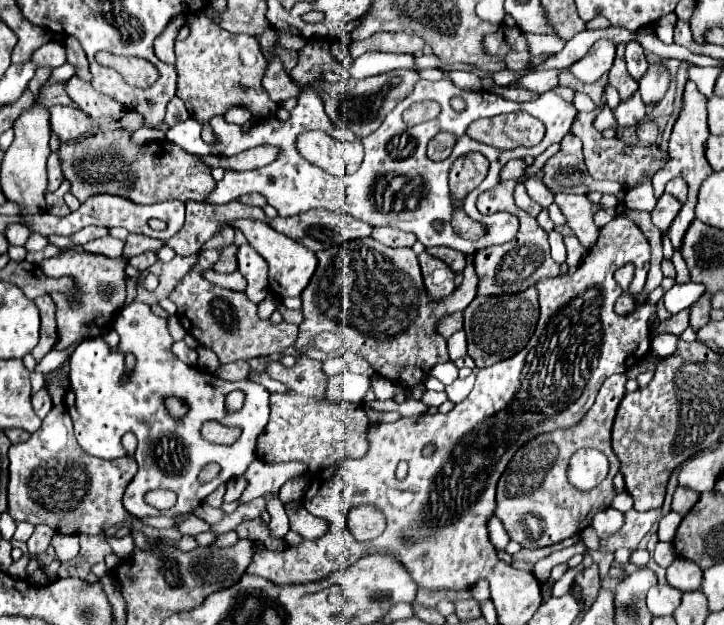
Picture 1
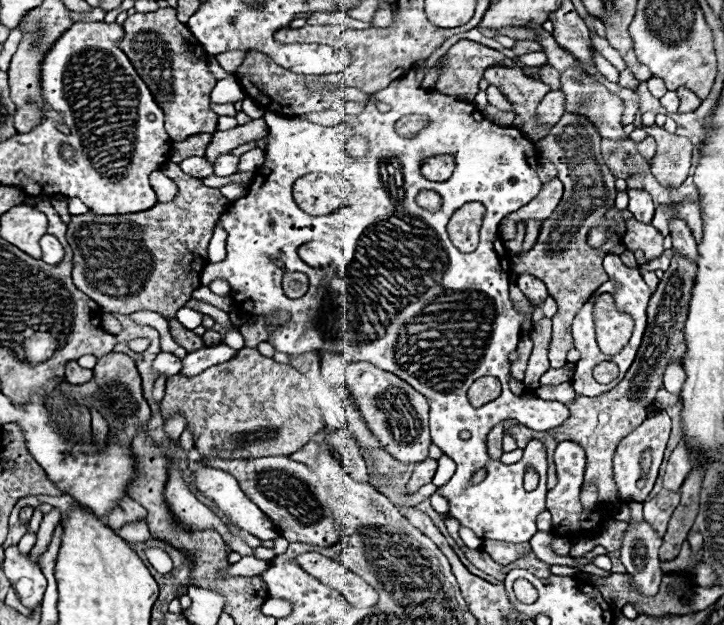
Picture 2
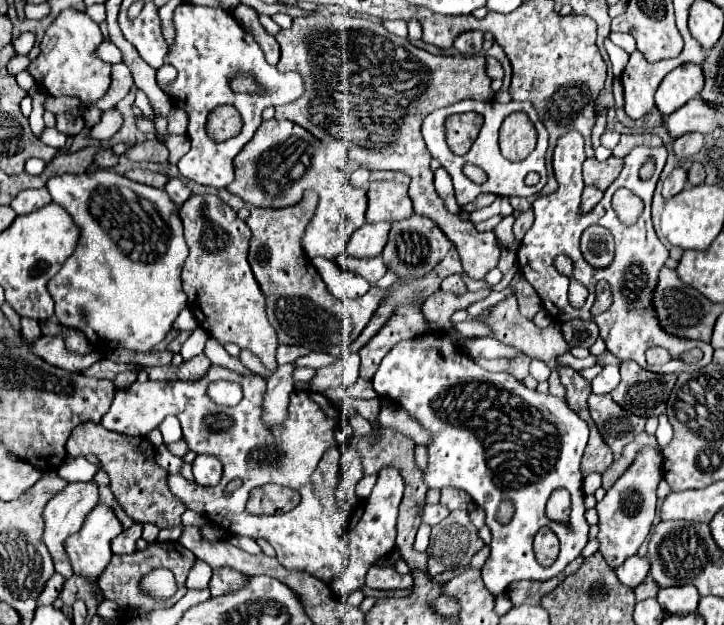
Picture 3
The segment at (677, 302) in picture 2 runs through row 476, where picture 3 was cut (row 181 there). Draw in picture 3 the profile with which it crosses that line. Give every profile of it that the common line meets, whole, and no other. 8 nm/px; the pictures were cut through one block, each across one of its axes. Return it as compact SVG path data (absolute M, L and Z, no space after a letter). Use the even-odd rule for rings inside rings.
M610 156L606 162L598 162L596 158L588 158L584 162L584 182L592 184L600 190L606 190L622 172L622 158Z

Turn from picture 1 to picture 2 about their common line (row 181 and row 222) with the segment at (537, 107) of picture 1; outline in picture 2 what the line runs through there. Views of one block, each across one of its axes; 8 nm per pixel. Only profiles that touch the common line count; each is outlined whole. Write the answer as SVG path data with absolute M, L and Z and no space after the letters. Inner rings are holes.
M410 70L410 74L406 74L406 78L400 78L398 82L392 82L386 90L376 92L374 98L366 104L366 108L364 108L364 112L362 112L360 116L346 116L346 120L340 122L340 124L336 124L336 126L318 126L318 124L312 124L312 122L306 122L306 120L278 116L278 114L274 114L274 112L266 112L266 114L264 114L264 120L266 120L268 126L270 126L266 160L264 160L264 164L260 166L260 170L256 172L252 184L248 186L248 194L246 194L244 198L236 200L236 202L226 210L226 214L222 216L224 230L228 232L228 240L226 240L226 250L228 250L228 254L226 254L224 260L220 260L220 262L210 262L210 264L202 270L202 284L204 284L204 286L210 286L210 282L214 282L216 278L226 280L226 282L230 284L230 288L232 288L234 308L236 308L242 316L246 316L246 318L252 318L252 316L266 316L266 318L268 318L268 316L272 316L276 310L286 310L286 312L290 312L290 320L288 320L286 324L280 324L280 326L272 328L272 332L270 332L270 336L268 336L268 342L270 342L278 352L286 352L286 354L306 354L306 352L338 352L338 354L340 354L340 352L350 352L350 354L342 354L348 362L358 362L358 360L370 362L370 364L378 366L380 370L388 370L388 372L400 376L400 378L402 378L404 382L408 382L410 386L414 386L420 394L424 394L424 396L428 398L428 404L430 404L430 434L432 434L432 442L434 442L446 456L450 456L450 458L456 462L456 474L448 480L448 484L444 484L442 488L438 488L438 492L450 502L448 514L450 514L452 518L456 518L464 528L470 528L480 540L500 540L500 542L514 542L514 544L518 544L518 542L528 542L528 540L538 532L538 528L536 528L536 518L538 518L538 514L546 510L546 466L548 466L546 446L544 446L544 442L540 442L540 440L530 440L530 442L528 442L528 448L524 450L524 458L522 458L520 462L516 462L516 464L506 465L500 462L500 460L492 460L492 458L488 456L488 452L486 452L486 436L488 436L488 432L490 432L498 422L502 422L502 420L506 420L506 418L514 418L514 420L518 420L518 422L522 422L522 424L526 424L526 426L532 426L536 432L546 432L546 430L558 428L558 426L570 416L568 406L562 404L562 402L558 402L558 400L542 400L542 398L538 398L538 396L514 396L514 394L510 392L510 388L508 388L508 378L510 378L508 354L510 354L512 350L516 350L516 344L518 344L518 340L520 340L522 316L518 316L518 312L514 310L512 300L510 300L510 296L508 296L508 284L510 284L510 282L508 282L508 274L510 274L510 254L508 254L508 250L502 246L502 240L498 238L498 224L500 224L500 220L506 218L510 212L514 212L514 210L522 208L524 204L528 204L528 202L540 192L540 188L542 188L542 182L540 182L538 176L536 176L536 166L538 166L538 150L536 150L536 146L534 146L534 154L532 154L532 142L526 140L526 136L524 136L520 130L496 126L494 122L486 120L480 112L476 112L472 104L458 102L456 98L450 98L450 96L446 96L446 94L438 94L438 92L430 92L430 90L420 88L420 86L416 84L416 72L414 72L414 70ZM376 102L386 102L386 104L390 104L392 108L390 108L388 112L380 112L380 110L376 108ZM406 114L420 114L420 116L426 116L426 118L428 118L426 128L422 128L422 132L414 134L412 138L404 138L404 136L400 136L400 134L394 132L396 120L402 118L402 116L406 116ZM352 134L360 134L360 136L368 138L368 142L370 142L370 152L368 152L366 158L352 160L350 156L344 154L344 144L346 144L348 138L352 138ZM438 154L452 154L452 156L456 158L456 170L454 170L452 178L446 180L446 182L430 182L430 180L426 180L426 178L422 176L422 172L420 172L422 164L424 164L428 158L438 156ZM310 172L330 174L330 176L332 176L334 180L338 180L342 186L352 188L350 200L346 200L346 202L342 204L342 208L338 208L338 210L334 210L332 214L326 214L326 216L310 216L310 214L306 214L304 210L300 210L300 208L296 206L296 202L292 200L292 184L294 184L300 176L306 176L306 174L310 174ZM420 190L434 190L434 192L438 192L438 194L442 196L442 208L440 208L438 212L426 212L426 210L422 210L422 208L414 202L414 198L416 198L416 194L418 194ZM464 202L482 202L482 204L486 206L486 218L484 218L482 230L480 230L480 244L478 244L478 248L476 248L474 252L470 252L470 254L464 254L464 252L460 252L458 248L454 248L452 242L450 242L450 238L448 238L448 234L446 234L448 218L450 218L450 216L454 214L454 210L458 210L458 206L462 206ZM310 240L328 240L330 244L340 246L340 250L344 252L344 260L340 260L338 264L326 266L326 268L312 268L312 266L308 266L304 260L298 258L296 250L298 250L298 246L302 246L304 242L310 242ZM272 258L282 260L282 262L284 262L284 268L280 270L280 266L276 266L276 264L272 262ZM288 270L290 270L290 272L304 272L304 274L310 278L310 290L308 290L302 298L296 298L296 300L294 300L294 298L288 298L288 296L284 294L284 290L282 290L282 274L288 272ZM416 322L430 322L430 338L396 338L406 324L416 324ZM406 346L408 346L408 352L410 352L410 354L394 354L396 348L406 348ZM480 376L496 376L496 378L502 382L502 394L500 394L494 402L488 402L488 406L474 408L474 406L468 402L466 392L468 392L470 384L472 384L476 378L480 378ZM462 430L468 430L472 436L470 436L468 440L460 440L458 434L460 434ZM530 462L532 462L532 466L534 466L534 468L538 470L538 474L540 474L540 484L538 484L538 488L532 490L532 492L524 490L523 486L524 474L526 474L526 468L530 466ZM478 468L486 468L486 470L488 470L484 482L480 482L480 484L476 484L476 486L468 486L470 476L472 476Z

